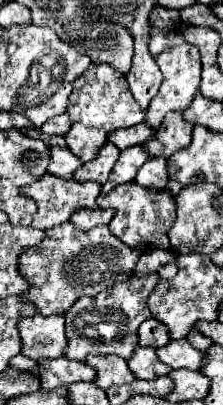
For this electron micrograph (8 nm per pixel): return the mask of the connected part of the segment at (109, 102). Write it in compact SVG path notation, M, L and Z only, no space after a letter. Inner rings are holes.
M91 63L89 71L79 77L77 83L73 83L73 93L69 95L69 107L67 107L73 125L65 135L67 147L73 151L75 157L81 161L91 161L97 157L99 147L107 141L107 135L119 127L131 127L145 119L145 111L137 105L133 99L125 75L115 71L111 65L105 63ZM95 77L95 87L93 87ZM91 81L91 85L89 85Z

